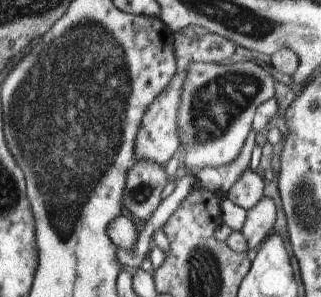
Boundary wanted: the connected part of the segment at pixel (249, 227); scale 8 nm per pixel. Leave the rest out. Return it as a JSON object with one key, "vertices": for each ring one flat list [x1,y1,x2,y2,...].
{"vertices":[[262,196,258,203,246,210,241,234,247,243,247,251,260,245,266,237,272,235,276,219,276,208,268,196]]}

